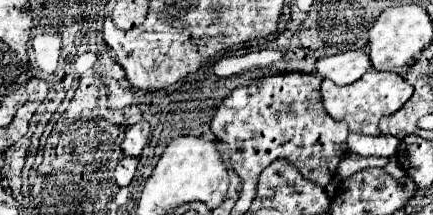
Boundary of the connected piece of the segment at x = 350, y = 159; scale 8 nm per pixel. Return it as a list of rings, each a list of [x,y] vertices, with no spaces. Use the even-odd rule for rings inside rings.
[[[349,153],[341,159],[337,173],[339,173],[341,179],[347,179],[355,171],[361,171],[361,169],[367,169],[367,167],[385,167],[385,163],[387,163],[387,159],[383,159],[383,157],[361,157],[361,155]]]

